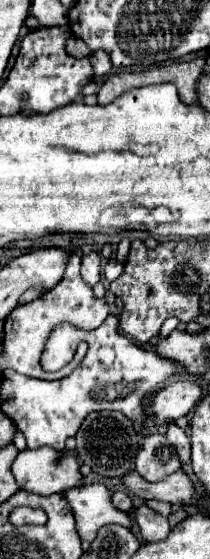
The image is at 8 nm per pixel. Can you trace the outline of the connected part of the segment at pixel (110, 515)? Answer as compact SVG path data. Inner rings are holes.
M88 484L80 488L72 488L64 492L64 498L68 500L74 518L76 518L76 532L80 540L92 542L96 538L96 532L110 522L122 524L130 528L128 514L116 510L110 502L110 490L104 484Z

